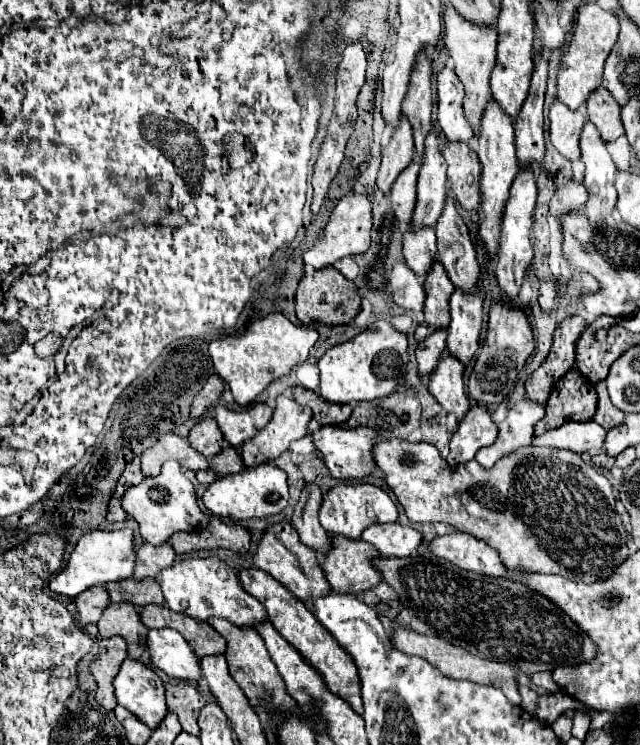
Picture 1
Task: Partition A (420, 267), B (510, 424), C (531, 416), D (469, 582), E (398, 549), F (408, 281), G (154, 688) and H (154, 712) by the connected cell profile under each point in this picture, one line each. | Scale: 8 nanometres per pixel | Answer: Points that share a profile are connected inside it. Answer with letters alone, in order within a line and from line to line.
A
B C
D
E
F
G H

